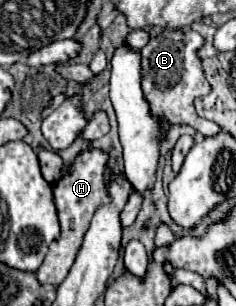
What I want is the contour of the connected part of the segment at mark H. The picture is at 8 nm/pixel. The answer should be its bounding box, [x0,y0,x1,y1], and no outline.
[38,147,112,285]

